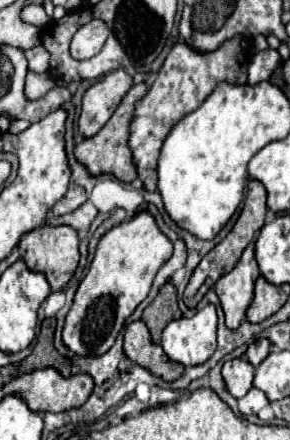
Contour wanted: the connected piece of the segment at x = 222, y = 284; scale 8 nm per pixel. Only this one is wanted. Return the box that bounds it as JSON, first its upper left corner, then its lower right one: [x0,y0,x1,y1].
[215,245,259,329]

